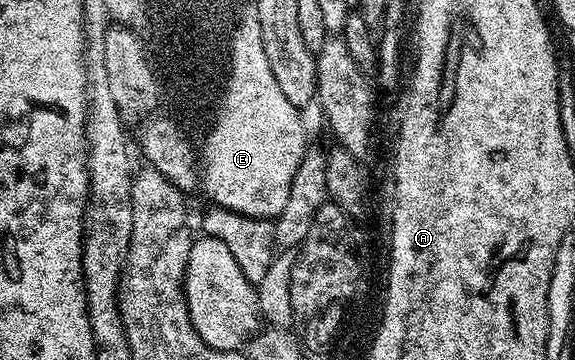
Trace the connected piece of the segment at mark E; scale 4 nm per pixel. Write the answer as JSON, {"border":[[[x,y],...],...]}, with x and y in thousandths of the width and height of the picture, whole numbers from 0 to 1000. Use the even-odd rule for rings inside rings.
{"border":[[[437,53],[428,56],[424,75],[414,86],[403,225],[405,231],[395,233],[390,300],[376,364],[370,364],[370,378],[363,386],[363,531],[355,539],[355,550],[383,553],[384,564],[430,586],[431,606],[475,614],[492,592],[494,572],[499,569],[506,508],[530,431],[534,397],[530,353],[523,344],[525,311],[506,292],[506,281],[499,281],[499,267],[485,250],[485,233],[471,203],[471,178],[464,172],[464,144],[457,139],[457,114],[449,106],[447,69]]]}

